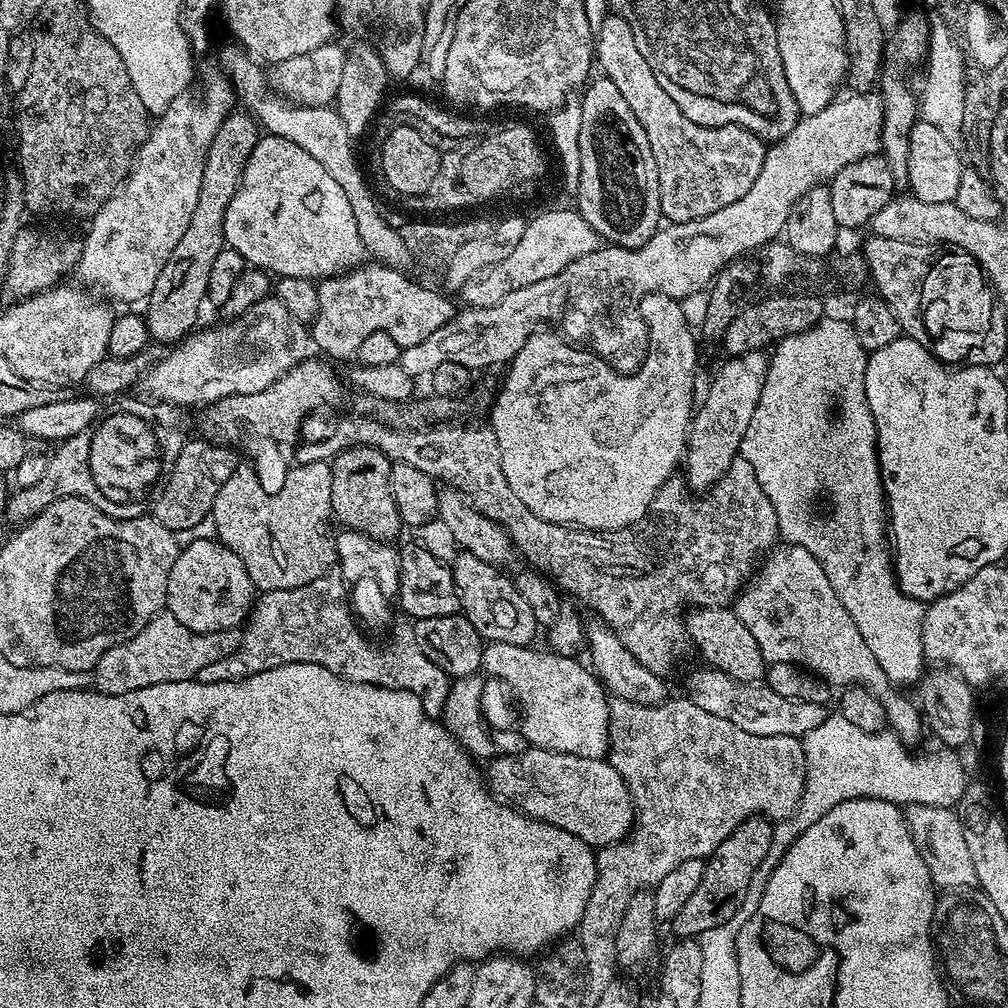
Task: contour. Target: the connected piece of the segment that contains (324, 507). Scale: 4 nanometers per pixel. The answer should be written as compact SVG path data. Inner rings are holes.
M326 460L296 464L285 476L282 490L274 493L262 490L256 469L248 462L237 463L234 474L226 478L212 507L215 539L238 554L257 593L306 586L337 563L331 485L332 465Z

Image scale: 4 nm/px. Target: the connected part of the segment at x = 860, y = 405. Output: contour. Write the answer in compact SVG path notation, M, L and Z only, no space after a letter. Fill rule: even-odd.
M823 318L812 329L808 329L804 333L784 338L775 345L774 351L776 353L771 353L768 361L768 373L764 379L762 394L758 398L758 406L754 410L754 418L750 418L750 426L746 426L746 434L740 443L740 456L746 462L750 462L750 466L754 466L754 474L758 474L758 482L762 485L766 498L770 498L770 502L778 514L780 540L784 544L802 546L802 550L810 550L816 553L822 570L826 570L826 578L830 578L842 606L846 606L846 610L850 610L850 618L854 618L858 631L862 633L862 638L866 638L866 646L870 646L874 658L878 658L878 666L882 666L888 681L894 686L905 686L904 684L912 683L912 685L915 685L926 671L924 643L922 642L926 608L921 601L911 600L896 583L894 552L890 547L888 502L884 499L880 459L876 449L876 423L874 422L874 414L870 410L870 402L866 402L866 390L864 389L864 375L866 374L869 353L865 352L862 342L858 342L858 334L847 319L830 320L830 318ZM832 404L836 404L836 413L833 414L831 420L828 417L828 411L831 410ZM816 499L825 500L828 503L828 513L812 512L812 503Z

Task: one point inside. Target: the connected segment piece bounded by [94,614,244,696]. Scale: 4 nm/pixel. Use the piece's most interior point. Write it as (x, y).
(163, 651)

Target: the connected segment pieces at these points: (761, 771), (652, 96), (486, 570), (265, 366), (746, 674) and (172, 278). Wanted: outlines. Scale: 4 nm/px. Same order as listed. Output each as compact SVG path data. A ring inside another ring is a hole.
M616 698L608 705L608 724L606 759L622 774L630 790L634 827L624 839L596 852L596 881L578 925L578 939L582 950L586 950L587 991L593 994L604 992L617 979L618 926L632 899L639 892L655 889L674 866L711 856L751 816L766 816L773 822L787 820L800 805L808 773L801 737L746 734L734 722L706 714L702 706L687 698L668 698L663 704L639 704Z
M609 14L601 22L594 38L594 60L599 71L618 86L630 110L634 110L634 118L642 122L646 138L650 138L654 166L658 166L660 210L665 221L681 224L706 218L706 214L738 202L738 198L754 186L754 178L758 178L758 170L762 170L765 141L760 140L758 134L733 124L707 128L690 122L690 118L678 110L674 98L658 86L650 62L638 54L634 34L620 16Z
M461 551L460 557L456 561L451 561L452 577L456 583L456 589L460 595L460 607L462 615L478 630L478 634L485 642L510 642L514 646L528 646L533 643L532 640L538 633L538 625L534 618L533 611L530 610L526 598L518 594L516 581L511 575L503 576L501 569L490 562L482 562L482 558L476 558L470 552Z
M275 295L265 296L229 321L221 328L201 327L193 331L172 350L177 352L170 353L165 360L157 359L140 377L139 391L157 402L207 406L226 396L258 394L258 390L266 390L266 386L309 359L308 348L313 347L309 325L298 322Z
M693 607L686 616L688 636L693 645L700 647L707 663L725 672L730 678L747 684L758 684L765 679L766 665L762 658L762 650L758 650L758 642L754 642L754 634L742 626L731 607L698 608Z
M233 110L218 128L206 154L202 186L198 189L198 202L194 206L194 215L190 217L190 226L186 226L186 234L182 234L178 246L174 246L174 254L170 254L166 266L162 266L162 274L158 274L158 282L154 282L154 290L146 301L148 312L143 313L143 318L153 341L175 345L197 327L200 307L206 304L210 269L214 266L214 258L218 258L226 246L226 210L230 210L230 202L234 202L234 194L238 194L250 154L256 152L261 135L262 129L256 117L247 110Z

